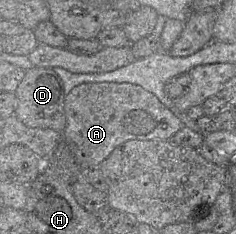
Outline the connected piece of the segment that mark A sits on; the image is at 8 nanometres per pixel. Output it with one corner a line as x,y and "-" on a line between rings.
94,82
73,88
65,97
66,127
63,139
69,145
83,170
99,168
112,151
129,140
170,140
184,127
181,119
154,94
131,83

